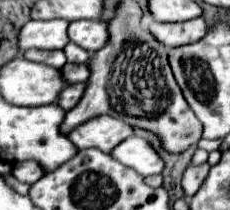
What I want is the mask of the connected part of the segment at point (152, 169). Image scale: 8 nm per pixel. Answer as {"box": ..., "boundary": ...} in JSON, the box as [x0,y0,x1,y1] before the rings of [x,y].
{"box":[110,137,164,177],"boundary":[[[128,137],[126,141],[122,141],[122,145],[114,147],[114,149],[110,151],[110,155],[112,155],[118,163],[134,169],[134,171],[136,171],[138,175],[142,175],[142,177],[158,175],[158,173],[162,171],[162,167],[164,167],[164,163],[162,163],[162,159],[158,157],[158,153],[156,153],[156,151],[150,147],[150,143],[148,143],[146,139],[142,139],[142,137]]]}

